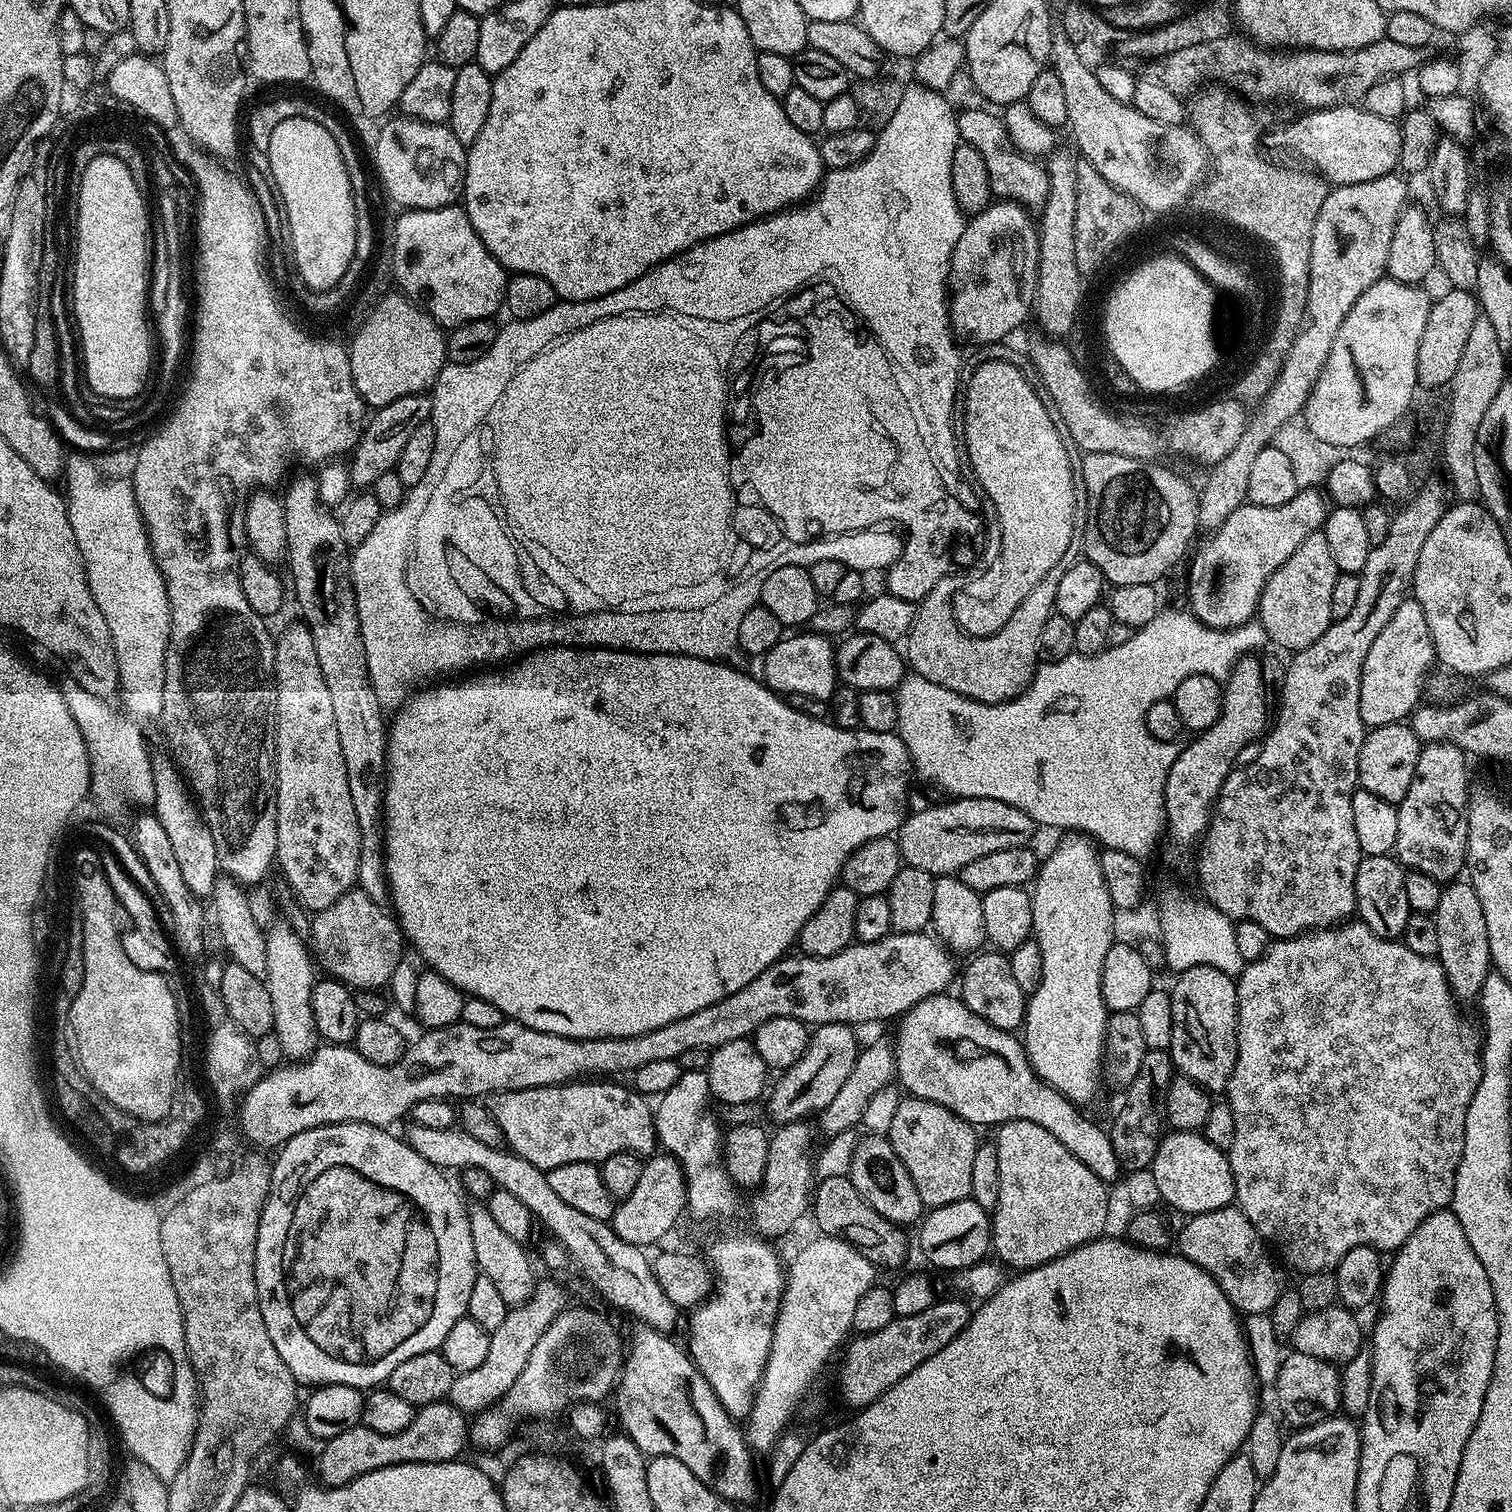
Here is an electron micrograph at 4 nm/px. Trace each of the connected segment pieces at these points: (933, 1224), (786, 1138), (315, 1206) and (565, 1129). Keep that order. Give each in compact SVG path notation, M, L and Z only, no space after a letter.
M971 1198L950 1202L946 1206L931 1209L919 1221L920 1248L924 1256L936 1268L963 1270L981 1263L989 1255L992 1246L992 1222L989 1209L978 1206Z
M807 1123L781 1124L768 1137L768 1153L764 1177L755 1189L752 1200L752 1228L757 1237L784 1236L810 1208L810 1193L814 1188L814 1164L808 1160L808 1143L812 1132Z
M328 1124L324 1128L311 1128L294 1138L290 1138L284 1143L284 1148L275 1157L275 1164L272 1168L272 1183L268 1187L268 1200L264 1203L262 1218L258 1226L258 1238L256 1239L256 1261L254 1262L256 1289L258 1290L258 1302L262 1310L262 1318L266 1322L266 1330L270 1330L270 1342L274 1342L278 1354L282 1354L282 1362L286 1362L290 1374L294 1374L294 1378L301 1385L312 1384L311 1386L323 1386L326 1384L345 1384L346 1386L354 1386L361 1390L375 1389L377 1386L383 1385L387 1381L388 1375L400 1363L406 1362L406 1358L414 1358L414 1354L426 1354L427 1352L437 1351L440 1343L446 1338L446 1334L450 1334L450 1329L454 1327L454 1322L465 1319L468 1311L470 1290L474 1290L474 1282L478 1275L478 1269L475 1260L473 1239L470 1236L470 1222L468 1221L468 1209L465 1201L462 1199L461 1193L454 1187L454 1184L454 1189L452 1189L451 1182L444 1177L447 1175L441 1169L435 1168L430 1162L426 1162L426 1158L422 1158L422 1154L418 1154L410 1147L407 1139L400 1137L399 1140L398 1137L391 1136L388 1132L391 1131L374 1124Z
M576 1083L493 1092L486 1107L502 1130L505 1145L545 1170L570 1162L596 1164L615 1152L648 1154L657 1147L654 1108L639 1092L620 1084Z

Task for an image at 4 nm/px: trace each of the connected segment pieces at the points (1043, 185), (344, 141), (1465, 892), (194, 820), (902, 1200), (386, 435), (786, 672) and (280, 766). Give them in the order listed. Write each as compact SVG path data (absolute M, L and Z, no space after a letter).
M987 107L968 108L956 118L956 129L960 132L963 143L974 146L986 162L986 174L990 178L990 190L993 197L1019 204L1028 210L1040 210L1046 202L1051 182L1048 180L1048 169L1043 163L1029 156L1023 156L1012 142L1003 119L996 116Z
M272 100L269 104L264 104L261 108L256 108L252 112L252 117L248 120L248 136L252 139L252 148L256 150L267 149L270 142L270 134L278 122L286 122L286 118L310 118L326 130L338 142L338 150L342 150L342 158L346 162L346 174L350 178L350 186L354 194L354 214L356 215L356 245L354 246L353 265L364 264L372 256L372 247L376 244L376 228L372 225L372 208L368 205L368 176L364 173L364 164L360 161L360 152L356 149L356 144L352 141L350 133L344 129L344 124L339 120L339 115L331 116L328 112L323 112L316 104L311 104L308 100Z
M1460 878L1445 883L1441 887L1434 915L1438 928L1438 959L1448 976L1449 986L1457 997L1479 997L1480 987L1490 975L1492 955L1486 938L1486 918L1482 915L1482 902L1478 902L1478 894L1471 883Z
M167 755L151 757L152 778L154 780L154 815L162 824L162 830L166 830L166 838L170 838L170 847L174 849L174 855L178 861L178 867L182 870L182 878L186 886L195 896L208 898L212 895L212 884L218 875L218 861L216 847L214 846L214 834L210 834L208 823L200 814L200 809L177 765Z
M880 1134L865 1136L865 1140L863 1137L854 1150L850 1173L852 1184L858 1194L862 1194L862 1198L866 1198L866 1202L870 1202L870 1206L882 1214L882 1218L901 1226L915 1225L925 1207L918 1198L918 1190L914 1190L914 1178L910 1178L906 1166L902 1166L902 1158L894 1154L894 1146L887 1138Z
M424 394L398 398L398 402L390 402L375 409L360 433L359 442L350 453L352 464L347 465L347 470L351 487L356 490L371 489L378 478L382 478L382 474L393 471L398 462L398 454L402 454L414 426L429 423L431 415L432 401Z
M804 630L801 636L785 635L783 640L771 648L762 657L764 664L763 683L773 692L785 697L794 694L806 694L806 698L818 698L831 701L838 687L836 675L836 654L834 644L827 636L821 636L811 630Z
M297 622L292 624L288 629L285 630L281 636L275 637L276 642L276 653L274 654L274 670L272 675L274 677L274 683L276 686L276 729L274 730L274 750L276 751L276 859L275 863L280 864L280 872L284 875L286 883L292 887L292 892L296 895L296 900L304 908L309 908L309 913L315 914L326 910L326 906L330 906L347 892L353 891L358 884L358 866L360 865L360 827L358 826L358 814L354 814L354 798L350 798L350 782L346 782L346 762L342 762L342 746L338 743L338 725L334 722L334 710L330 699L330 690L326 687L326 682L322 678L322 666L318 666L318 654L314 651L314 638L310 634L308 625L303 622Z

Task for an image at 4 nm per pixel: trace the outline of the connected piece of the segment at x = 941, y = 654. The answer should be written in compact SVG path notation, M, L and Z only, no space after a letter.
M1079 547L1068 548L1066 554L1062 554L1062 558L1058 558L1058 566L1054 566L1054 570L1050 570L1050 574L1046 574L1046 578L1042 578L1042 582L1038 582L1038 586L1034 586L1034 590L1030 590L1030 594L1026 594L1024 605L1020 610L1010 614L1010 622L1006 622L1006 626L1002 626L1002 630L998 633L998 640L996 636L971 636L965 632L960 636L952 636L952 628L944 628L944 636L942 636L940 616L942 616L942 608L944 608L944 592L948 590L950 595L955 596L962 587L959 575L953 574L942 578L944 588L934 586L936 596L926 594L926 598L919 601L916 617L906 637L906 645L908 644L908 652L906 648L907 667L915 675L929 680L931 684L946 686L946 690L954 690L954 694L962 694L966 698L977 700L983 704L1005 704L1007 700L1015 700L1030 687L1032 678L1036 675L1038 634L1042 634L1042 625L1045 624L1046 618L1050 618L1054 614L1058 582L1062 582L1062 574L1066 574L1066 570L1070 570L1070 566L1077 564L1081 558L1082 552Z

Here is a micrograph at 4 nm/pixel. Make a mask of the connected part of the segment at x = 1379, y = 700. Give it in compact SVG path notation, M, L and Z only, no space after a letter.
M1405 598L1398 610L1394 610L1394 618L1382 626L1382 634L1374 638L1374 646L1370 646L1366 662L1362 662L1360 713L1365 729L1399 724L1411 717L1421 703L1420 682L1428 667L1434 664L1435 654L1422 606L1418 606L1415 598Z

